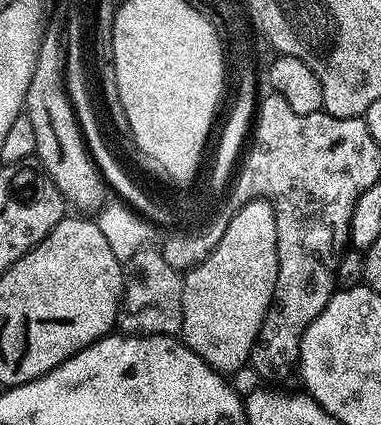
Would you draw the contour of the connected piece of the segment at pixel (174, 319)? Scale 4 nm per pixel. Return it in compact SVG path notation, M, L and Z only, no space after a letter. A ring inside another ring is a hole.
M146 248L135 252L131 260L123 263L123 273L125 284L121 292L121 308L117 315L120 333L143 336L180 335L185 287L182 271L171 268L171 264L163 260L160 249Z

